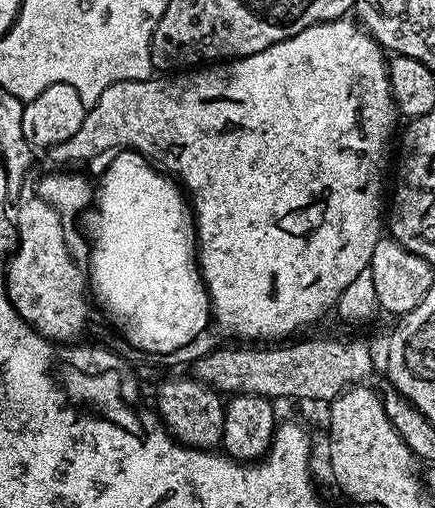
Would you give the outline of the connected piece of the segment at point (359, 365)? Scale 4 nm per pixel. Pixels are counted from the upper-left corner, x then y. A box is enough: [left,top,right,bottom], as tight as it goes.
[195,340,373,402]

